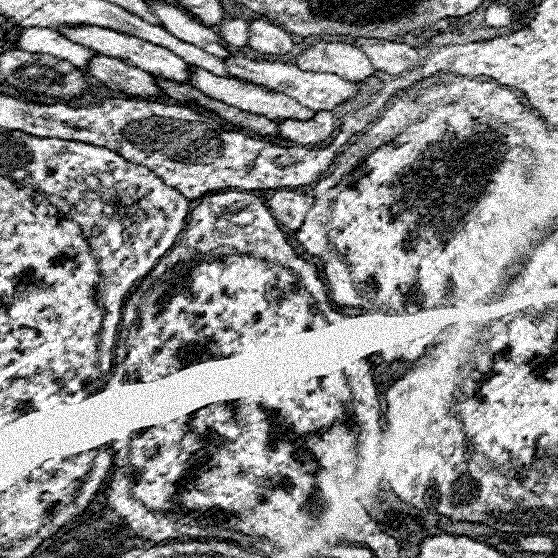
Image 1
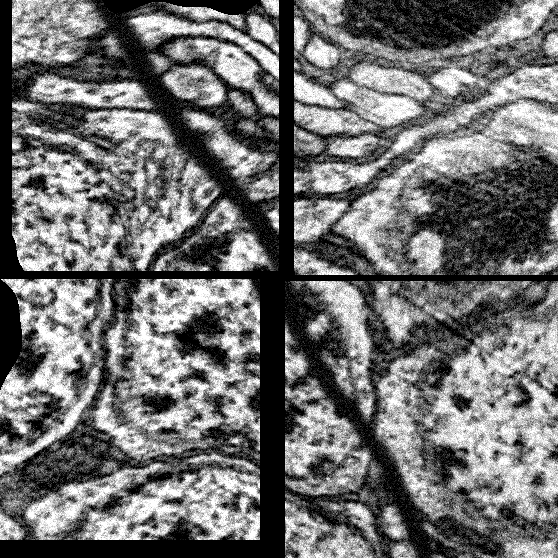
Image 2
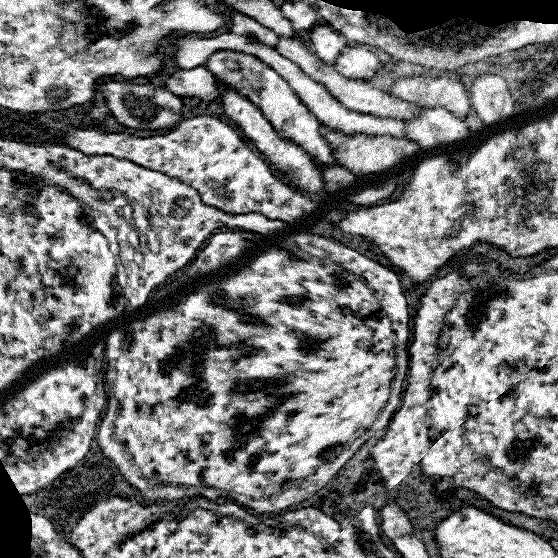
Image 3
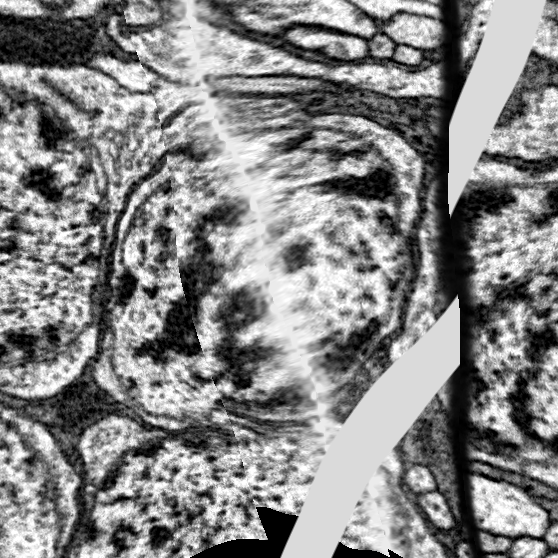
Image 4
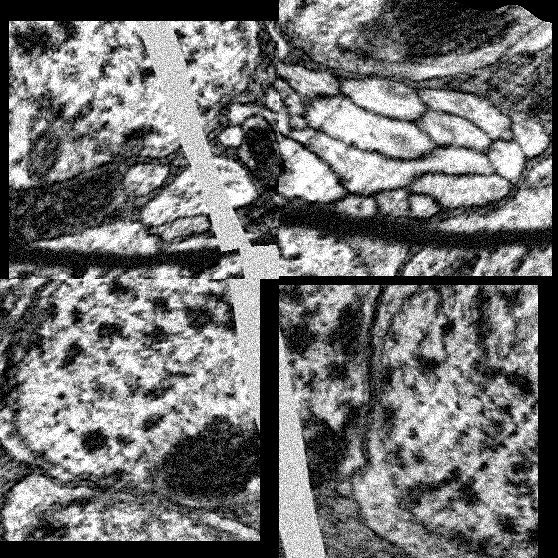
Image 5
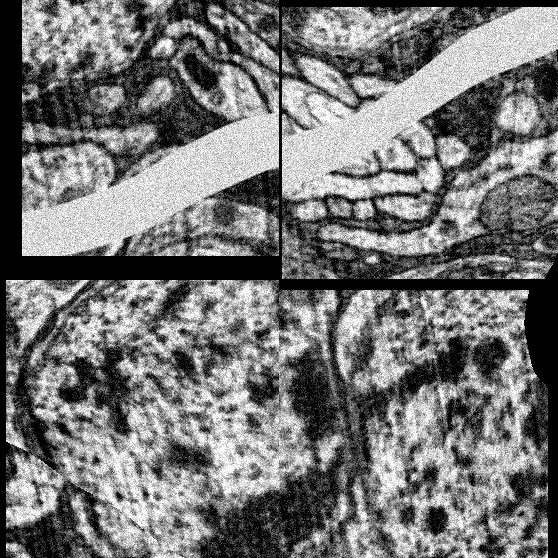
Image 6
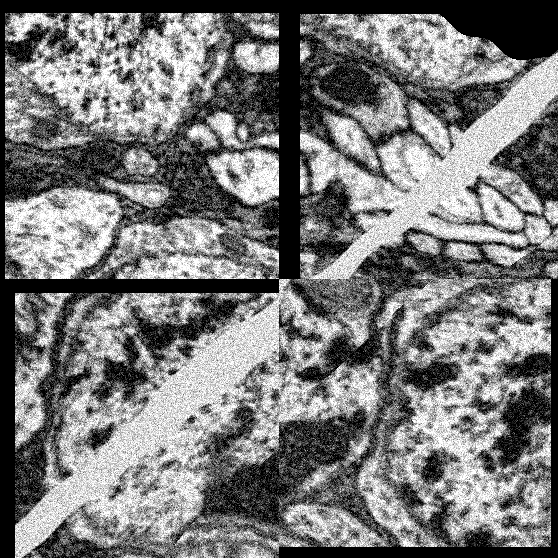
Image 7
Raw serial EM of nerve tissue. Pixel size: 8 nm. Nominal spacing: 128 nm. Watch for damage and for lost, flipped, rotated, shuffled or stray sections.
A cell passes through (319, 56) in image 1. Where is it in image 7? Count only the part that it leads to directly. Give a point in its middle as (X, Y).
(510, 184)

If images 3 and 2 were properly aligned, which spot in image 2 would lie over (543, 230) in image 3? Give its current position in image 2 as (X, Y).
(556, 230)

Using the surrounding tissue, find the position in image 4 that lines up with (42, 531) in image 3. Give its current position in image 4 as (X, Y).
(36, 445)

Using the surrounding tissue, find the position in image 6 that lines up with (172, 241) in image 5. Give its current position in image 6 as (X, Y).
(142, 154)

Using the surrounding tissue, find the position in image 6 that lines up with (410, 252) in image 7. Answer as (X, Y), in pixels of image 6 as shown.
(345, 227)

